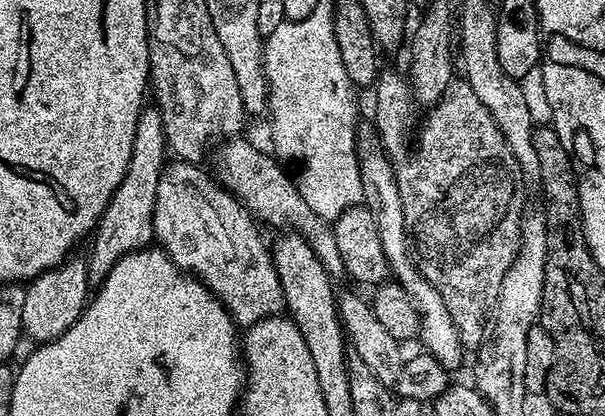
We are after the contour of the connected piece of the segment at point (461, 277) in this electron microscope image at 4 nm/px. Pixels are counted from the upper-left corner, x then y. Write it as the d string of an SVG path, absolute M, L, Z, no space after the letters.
M381 72L376 78L374 92L380 97L388 97L384 105L376 109L376 129L380 132L377 133L378 140L384 145L384 154L390 159L396 176L418 271L432 284L434 291L438 291L442 303L446 303L446 311L450 311L450 319L454 319L458 339L465 350L479 350L490 333L490 318L496 308L496 300L500 298L502 279L506 279L506 271L510 271L510 263L514 263L520 250L520 223L526 205L516 201L516 188L522 185L522 181L514 155L502 131L498 131L498 123L494 123L490 111L486 111L478 95L474 95L468 81L453 80L442 99L427 110L428 118L420 129L416 149L412 149L412 141L408 138L413 106L396 105L392 98L409 96L410 85L405 74Z

